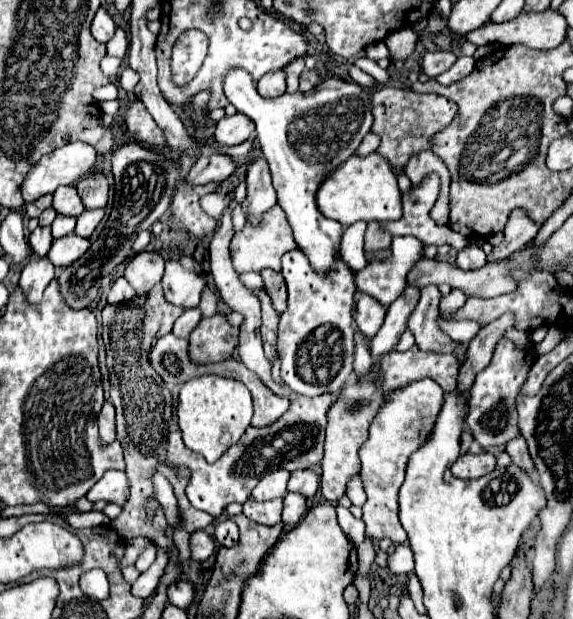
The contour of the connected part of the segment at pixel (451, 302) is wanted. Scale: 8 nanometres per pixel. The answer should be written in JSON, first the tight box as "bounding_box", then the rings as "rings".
{"bounding_box":[441,288,467,310],"rings":[[[453,288],[447,296],[443,296],[441,300],[441,310],[457,310],[463,300],[467,300],[467,294],[461,288]]]}

